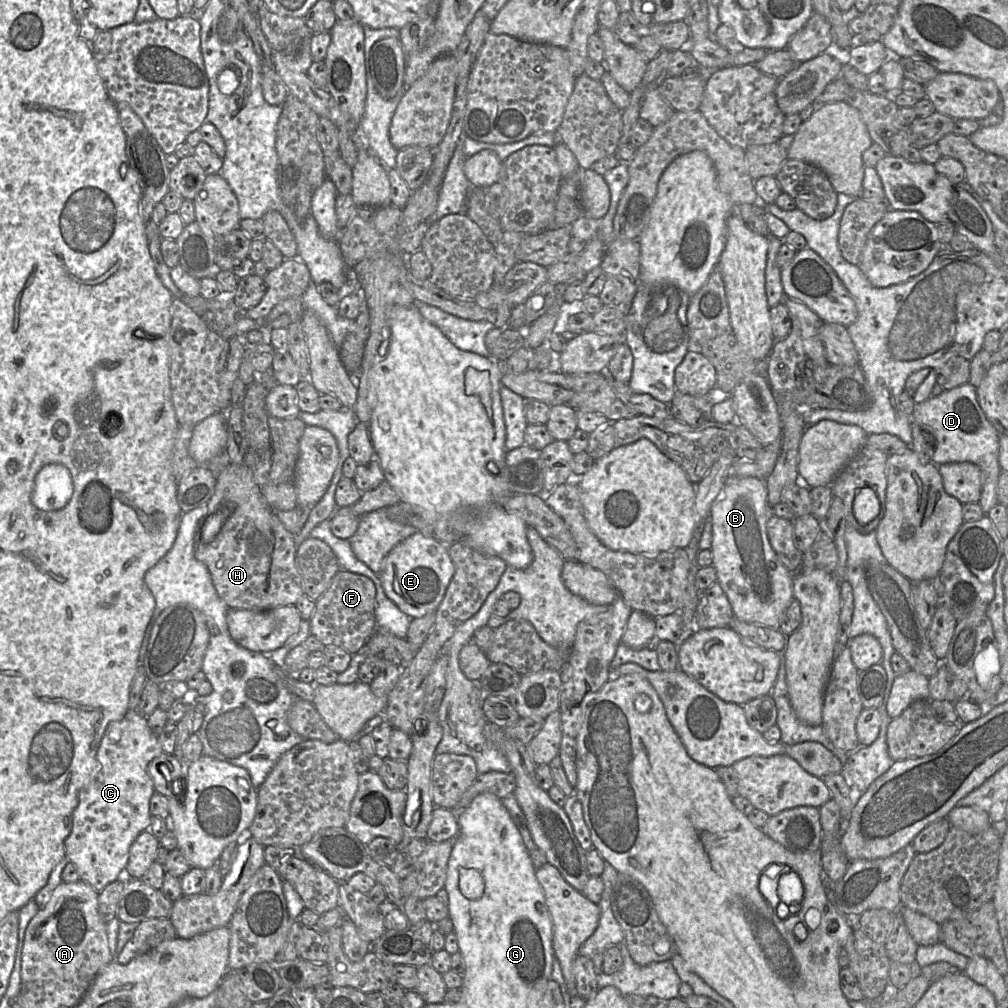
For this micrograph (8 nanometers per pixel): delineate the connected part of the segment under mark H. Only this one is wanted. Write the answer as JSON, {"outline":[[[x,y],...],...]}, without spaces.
{"outline":[[[229,463],[216,477],[215,490],[206,504],[207,516],[216,509],[227,515],[225,522],[210,543],[204,543],[200,532],[195,535],[195,557],[209,570],[214,587],[228,608],[255,611],[271,610],[280,606],[295,605],[304,595],[298,572],[294,534],[288,531],[273,509],[266,503],[253,478],[252,471],[245,464]]]}

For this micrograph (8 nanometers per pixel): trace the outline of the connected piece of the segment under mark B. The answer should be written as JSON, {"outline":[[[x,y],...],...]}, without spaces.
{"outline":[[[730,474],[710,512],[712,566],[735,618],[779,630],[781,618],[794,598],[794,575],[783,565],[770,544],[766,527],[770,515],[765,480]]]}

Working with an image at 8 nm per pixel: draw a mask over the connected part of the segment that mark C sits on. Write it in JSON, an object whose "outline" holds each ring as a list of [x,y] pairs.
{"outline":[[[128,710],[125,717],[120,721],[111,722],[102,737],[98,751],[97,751],[97,773],[94,779],[91,781],[87,788],[82,789],[79,796],[79,803],[73,812],[73,827],[71,833],[65,840],[65,852],[66,857],[73,863],[77,869],[80,876],[80,880],[89,884],[96,891],[103,890],[108,884],[122,878],[125,873],[125,867],[128,863],[129,851],[132,843],[137,838],[137,836],[143,831],[149,831],[148,827],[150,825],[151,813],[149,810],[149,803],[151,796],[155,793],[153,781],[148,773],[148,764],[154,758],[159,757],[163,754],[163,749],[158,741],[158,738],[153,734],[148,726],[147,718],[142,716],[136,710]]]}

